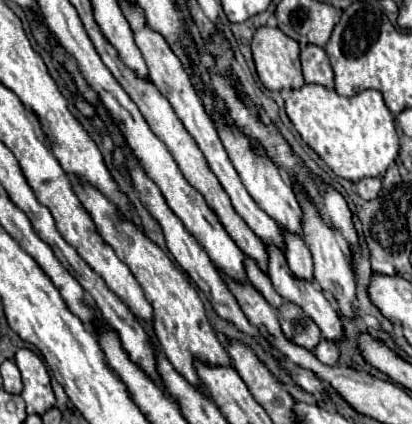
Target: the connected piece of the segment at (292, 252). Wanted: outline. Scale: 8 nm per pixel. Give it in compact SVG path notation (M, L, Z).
M281 227L281 235L283 235L283 243L285 243L285 257L287 257L289 269L297 277L313 279L313 259L311 259L311 251L307 249L303 237L297 233L291 233L283 227Z

